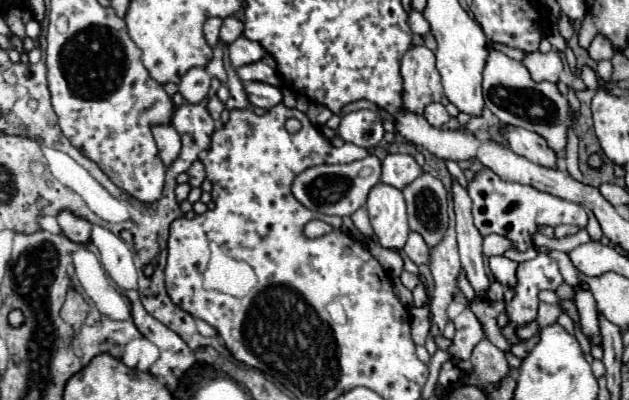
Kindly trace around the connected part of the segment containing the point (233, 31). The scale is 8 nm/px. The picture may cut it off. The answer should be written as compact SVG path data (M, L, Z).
M228 16L228 18L224 18L222 28L220 28L220 40L226 42L226 44L230 44L230 42L234 42L238 36L242 36L242 30L244 30L244 24L242 24L238 18Z

